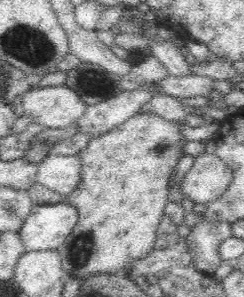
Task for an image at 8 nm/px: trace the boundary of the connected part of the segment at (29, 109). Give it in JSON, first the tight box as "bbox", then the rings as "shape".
{"bbox":[22,83,88,129],"shape":[[[65,83],[30,89],[22,97],[24,116],[33,124],[46,129],[65,129],[75,124],[88,105]]]}

